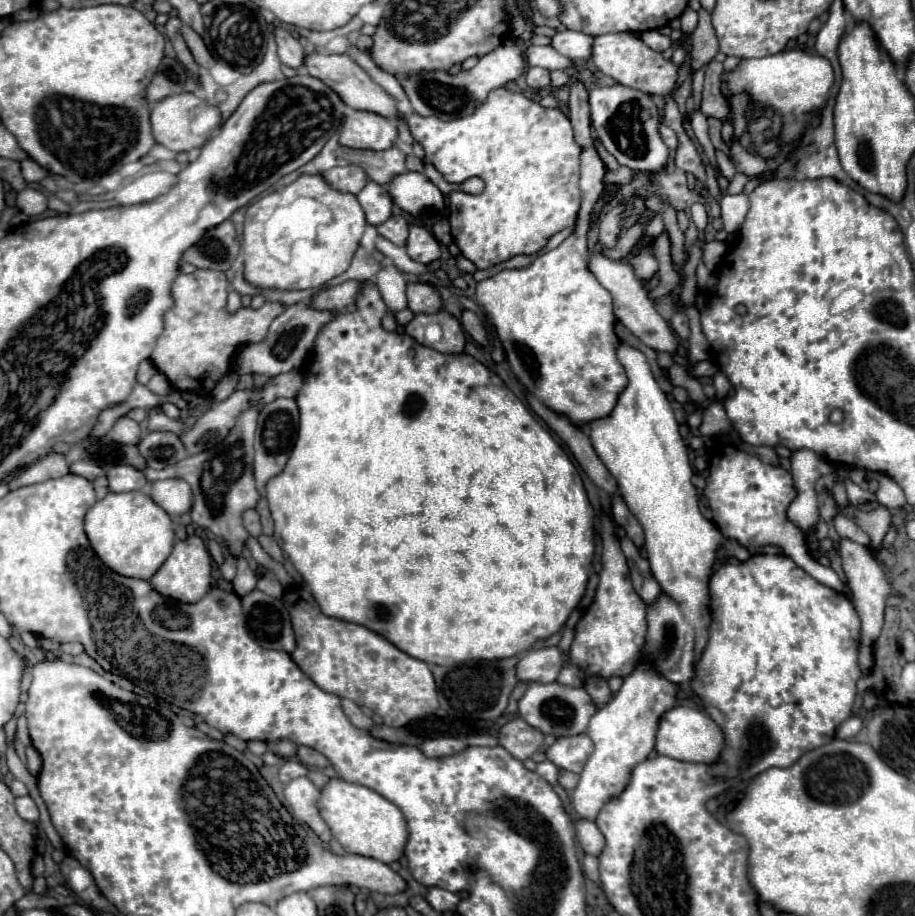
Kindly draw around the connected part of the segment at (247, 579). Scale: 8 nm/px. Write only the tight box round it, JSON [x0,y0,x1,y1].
[232,558,256,598]

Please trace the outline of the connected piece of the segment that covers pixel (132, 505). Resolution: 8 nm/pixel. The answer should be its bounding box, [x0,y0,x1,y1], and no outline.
[84,492,174,580]

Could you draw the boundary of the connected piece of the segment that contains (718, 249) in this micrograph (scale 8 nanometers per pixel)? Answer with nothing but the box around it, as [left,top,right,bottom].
[702,240,726,272]

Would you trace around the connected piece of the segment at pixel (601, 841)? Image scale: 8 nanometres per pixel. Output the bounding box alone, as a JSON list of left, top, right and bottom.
[576,820,606,856]

